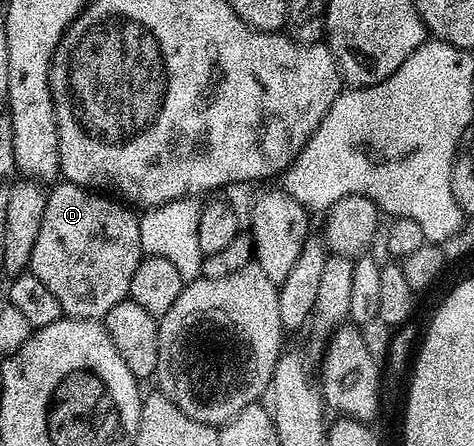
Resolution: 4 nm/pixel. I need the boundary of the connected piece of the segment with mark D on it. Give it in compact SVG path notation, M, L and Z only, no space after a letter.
M67 180L57 181L47 195L46 208L42 212L42 228L38 228L38 240L34 240L28 270L38 276L38 280L50 288L50 292L54 292L61 311L67 317L102 320L106 312L114 308L114 304L128 298L134 268L138 268L142 257L137 211L107 193L90 190Z

